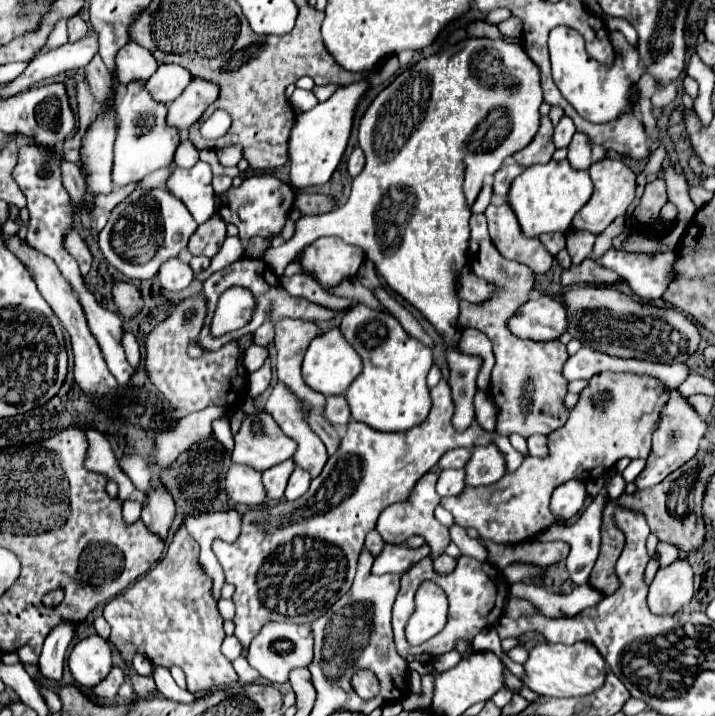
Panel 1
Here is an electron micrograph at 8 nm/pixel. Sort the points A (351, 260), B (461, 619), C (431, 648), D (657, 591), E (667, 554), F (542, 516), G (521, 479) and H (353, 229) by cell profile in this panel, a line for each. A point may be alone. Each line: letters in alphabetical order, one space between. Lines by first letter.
A
B C
D
E
F G
H

